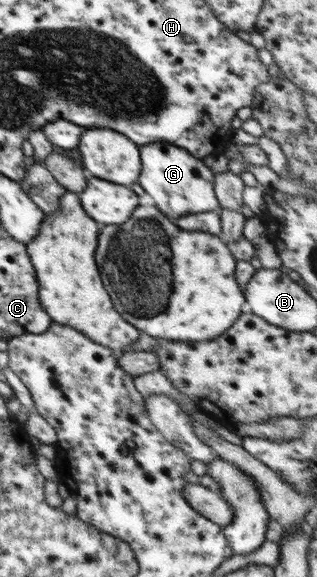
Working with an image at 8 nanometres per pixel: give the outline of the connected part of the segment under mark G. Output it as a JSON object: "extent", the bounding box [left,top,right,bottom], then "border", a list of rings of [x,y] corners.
{"extent":[139,143,220,217],"border":[[[167,143],[145,145],[140,149],[143,171],[139,175],[139,185],[155,199],[159,211],[169,217],[183,217],[209,211],[219,211],[220,203],[214,192],[214,174],[203,160]]]}

